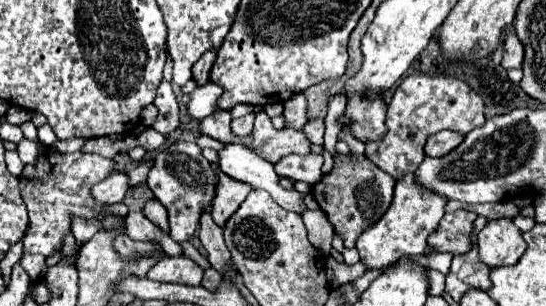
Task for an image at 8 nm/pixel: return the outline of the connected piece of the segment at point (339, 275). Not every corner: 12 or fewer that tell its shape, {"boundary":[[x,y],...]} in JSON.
{"boundary":[[327,256],[331,288],[357,280],[367,270],[361,262],[349,266]]}

